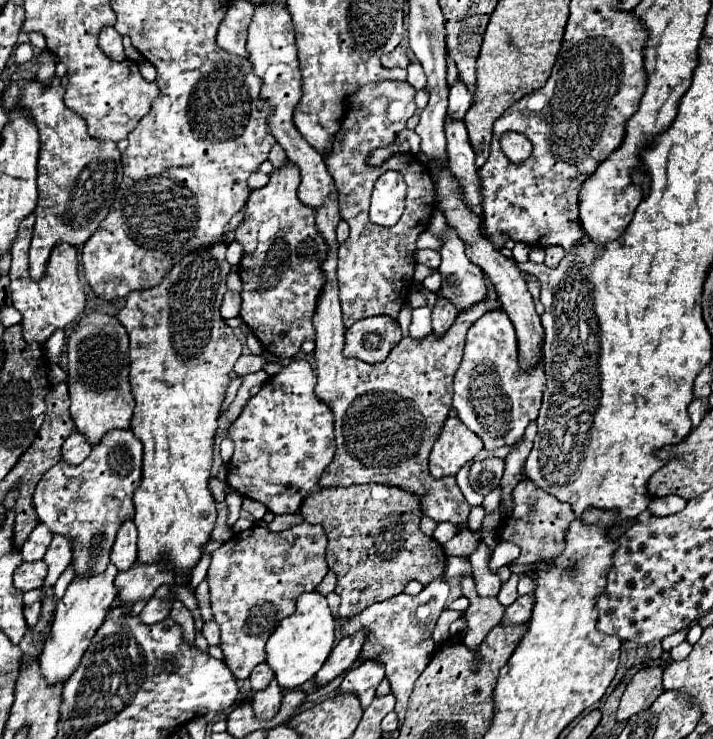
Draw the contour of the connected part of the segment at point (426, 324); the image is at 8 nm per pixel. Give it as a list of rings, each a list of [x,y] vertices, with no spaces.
[[[416,307],[412,309],[412,323],[410,323],[410,337],[422,339],[430,335],[430,309],[428,307]]]

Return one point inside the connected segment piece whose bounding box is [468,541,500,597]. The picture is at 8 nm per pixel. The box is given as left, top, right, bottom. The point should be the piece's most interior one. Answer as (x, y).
(487, 583)

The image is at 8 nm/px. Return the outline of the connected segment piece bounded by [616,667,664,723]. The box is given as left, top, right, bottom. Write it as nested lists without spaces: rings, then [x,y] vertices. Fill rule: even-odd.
[[[644,667],[640,669],[630,683],[626,685],[626,691],[620,699],[620,707],[616,711],[616,721],[626,723],[632,715],[644,711],[650,707],[650,703],[662,693],[662,669],[660,667]]]

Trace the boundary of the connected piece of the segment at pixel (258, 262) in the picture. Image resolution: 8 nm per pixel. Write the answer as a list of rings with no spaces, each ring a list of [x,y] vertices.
[[[286,161],[280,169],[274,169],[270,173],[268,185],[254,189],[250,193],[244,219],[236,229],[236,241],[244,247],[244,255],[240,259],[240,269],[238,269],[238,275],[244,283],[240,317],[260,339],[262,347],[268,353],[274,353],[278,357],[294,357],[306,339],[314,341],[312,317],[316,311],[320,289],[326,285],[322,261],[328,257],[328,245],[326,245],[326,239],[316,231],[316,223],[314,223],[316,211],[304,205],[296,197],[298,181],[300,181],[298,167],[292,161]]]

